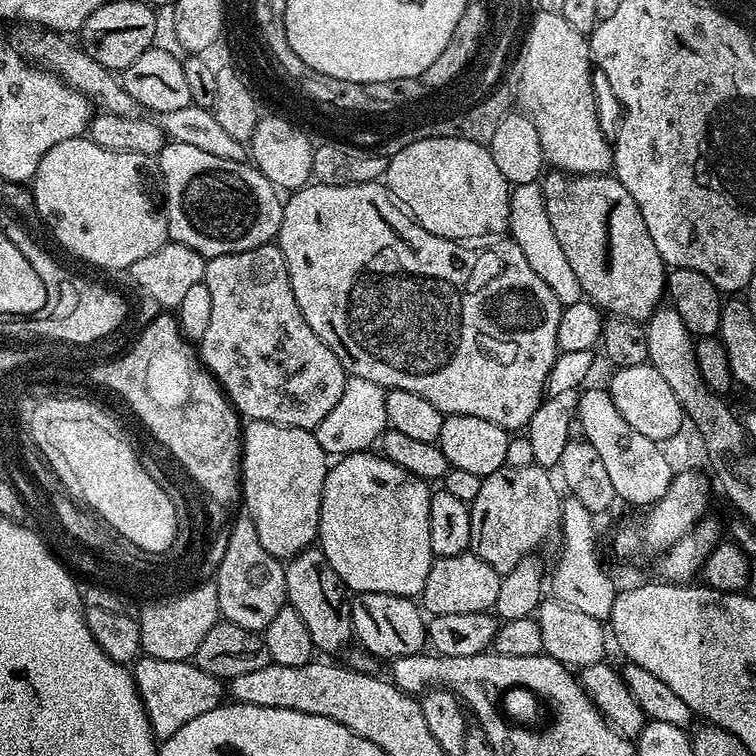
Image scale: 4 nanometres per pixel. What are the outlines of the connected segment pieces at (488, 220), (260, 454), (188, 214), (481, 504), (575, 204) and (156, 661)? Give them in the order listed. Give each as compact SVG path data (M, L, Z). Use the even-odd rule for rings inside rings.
M430 137L422 138L420 142L412 142L406 149L401 150L398 154L388 157L388 168L384 171L382 177L383 183L386 185L396 203L404 209L408 215L413 216L415 220L426 230L430 230L430 234L438 234L447 240L458 240L461 242L480 242L485 238L495 238L508 231L508 219L510 218L510 185L506 178L502 178L502 174L498 171L494 158L489 154L485 145L478 142L470 142L464 137Z
M253 420L242 428L242 504L252 517L258 530L258 539L264 549L281 562L297 556L303 548L313 547L320 534L320 511L322 510L322 486L330 467L328 453L318 446L315 431L291 428L265 420Z
M168 142L160 151L158 172L162 177L162 200L168 214L169 241L190 246L190 250L198 250L198 254L211 258L254 250L279 237L284 213L281 193L251 163L218 158L218 154L206 154L206 150L197 150L195 146Z
M539 464L530 466L507 466L494 470L494 474L483 477L478 490L478 498L474 498L470 514L470 538L472 539L471 551L475 552L482 562L494 566L498 573L506 573L514 570L522 558L533 555L552 535L557 535L562 524L562 507L560 508L560 496L556 493L557 481L552 481L553 473L547 468L541 468Z
M559 170L549 171L539 181L539 186L546 202L550 227L554 229L554 235L578 277L581 293L597 308L612 316L641 322L650 319L666 296L666 265L658 254L658 246L654 246L654 238L650 238L650 230L646 230L646 222L642 222L638 202L630 198L630 190L626 190L614 174L573 176L571 172Z
M141 655L135 661L131 674L136 680L136 693L140 695L148 715L152 735L160 742L170 738L170 734L177 730L182 730L186 722L206 714L206 710L217 708L226 696L225 685L219 678L206 674L206 670L187 660L166 662L166 658Z

